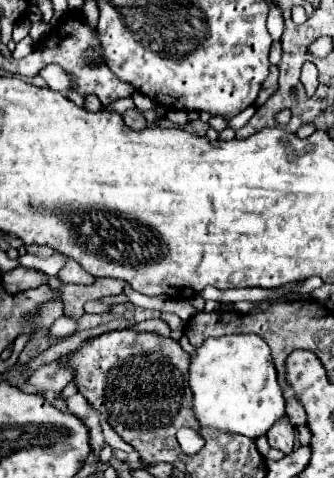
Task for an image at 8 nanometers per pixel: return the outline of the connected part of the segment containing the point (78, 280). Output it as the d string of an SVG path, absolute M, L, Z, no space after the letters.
M70 258L66 260L64 268L58 272L58 278L64 284L68 284L68 282L72 282L72 284L94 284L94 280L96 280L76 260L70 260Z

